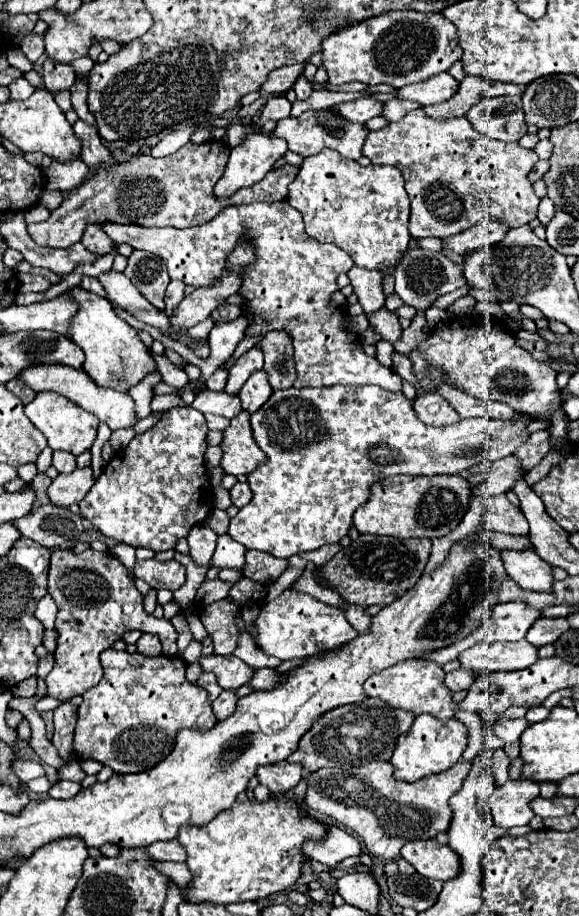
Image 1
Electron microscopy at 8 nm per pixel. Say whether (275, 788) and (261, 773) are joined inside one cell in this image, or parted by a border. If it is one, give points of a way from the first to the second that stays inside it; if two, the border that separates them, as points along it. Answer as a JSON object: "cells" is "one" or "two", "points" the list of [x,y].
{"cells":"one","points":[[269,781]]}

